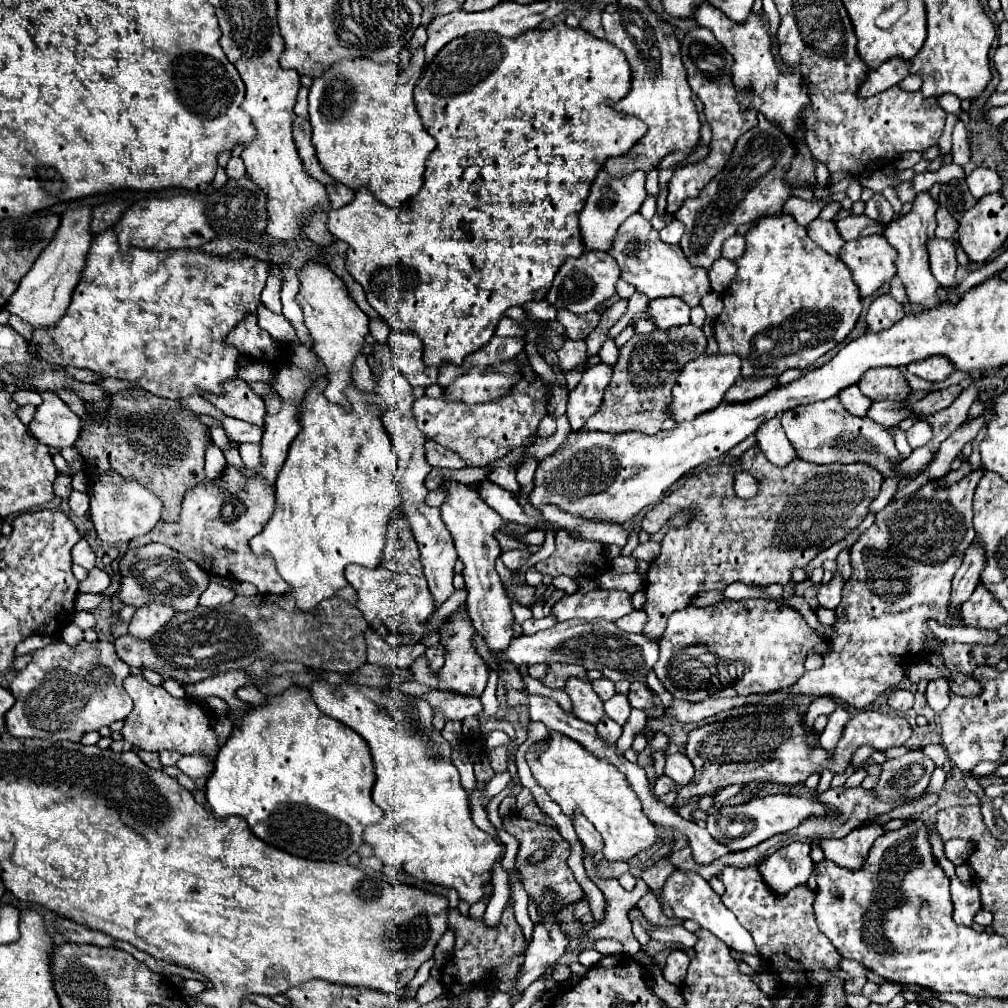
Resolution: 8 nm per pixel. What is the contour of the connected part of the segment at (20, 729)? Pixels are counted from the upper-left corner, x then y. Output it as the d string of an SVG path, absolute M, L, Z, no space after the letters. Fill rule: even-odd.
M58 641L50 643L48 647L36 649L30 655L32 655L30 663L22 671L18 671L10 683L10 691L16 697L14 707L6 715L10 735L18 739L48 739L48 741L68 739L76 743L82 739L84 733L98 731L100 727L108 727L114 721L122 721L134 709L132 699L122 687L122 681L130 675L130 667L116 655L112 643L80 641L72 647L64 641Z

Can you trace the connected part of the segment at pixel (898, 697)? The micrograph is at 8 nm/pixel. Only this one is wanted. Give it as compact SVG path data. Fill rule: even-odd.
M894 689L888 697L888 703L896 711L908 711L914 705L914 693L908 689Z

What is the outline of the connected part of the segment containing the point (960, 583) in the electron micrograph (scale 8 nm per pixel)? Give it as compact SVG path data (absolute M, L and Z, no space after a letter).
M970 545L966 549L960 569L956 571L956 575L952 579L952 605L950 605L950 613L948 613L950 621L954 619L956 609L962 603L966 603L970 599L970 595L974 593L982 569L984 569L984 551L978 545Z

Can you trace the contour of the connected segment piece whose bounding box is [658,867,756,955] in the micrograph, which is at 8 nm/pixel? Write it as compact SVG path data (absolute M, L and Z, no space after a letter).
M674 867L674 871L666 879L664 887L660 889L660 899L658 901L660 901L660 905L668 905L678 919L694 919L700 927L712 931L730 949L746 951L746 953L756 955L756 947L754 947L752 937L742 929L738 919L724 907L720 895L710 887L710 883L704 881L704 877L700 877L698 873L688 873L688 871L682 871L682 869Z

